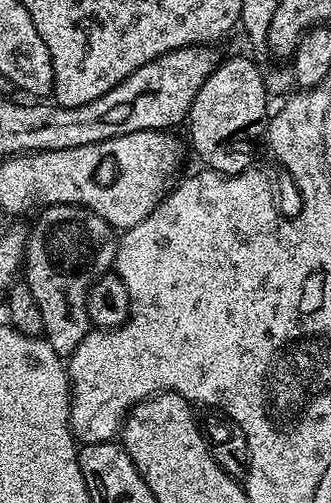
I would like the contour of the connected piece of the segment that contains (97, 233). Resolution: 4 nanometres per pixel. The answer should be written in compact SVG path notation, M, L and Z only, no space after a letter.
M53 203L42 208L35 224L25 235L25 282L41 308L41 321L47 344L60 353L70 353L92 330L91 318L87 315L87 294L91 286L115 266L117 232L109 226L105 217L97 217L88 207L72 203Z

